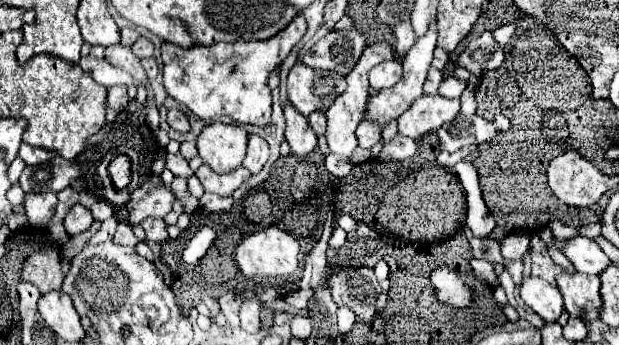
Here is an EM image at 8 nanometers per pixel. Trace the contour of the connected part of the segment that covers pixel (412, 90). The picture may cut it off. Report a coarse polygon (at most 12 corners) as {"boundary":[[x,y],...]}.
{"boundary":[[436,25],[418,39],[394,87],[368,97],[366,121],[384,129],[424,93]]}

